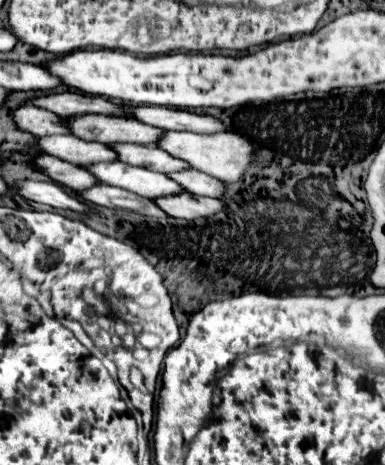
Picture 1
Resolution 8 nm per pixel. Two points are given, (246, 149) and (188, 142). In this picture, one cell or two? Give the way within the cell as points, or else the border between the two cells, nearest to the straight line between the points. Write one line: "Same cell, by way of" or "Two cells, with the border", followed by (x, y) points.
Same cell, by way of (217, 153)

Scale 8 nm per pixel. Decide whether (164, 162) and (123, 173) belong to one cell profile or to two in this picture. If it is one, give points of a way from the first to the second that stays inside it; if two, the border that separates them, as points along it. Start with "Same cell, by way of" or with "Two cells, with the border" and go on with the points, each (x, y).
Two cells, with the border (118, 159), (122, 163), (128, 163), (128, 165), (145, 167), (146, 169), (151, 169), (152, 171), (157, 171), (166, 174)

